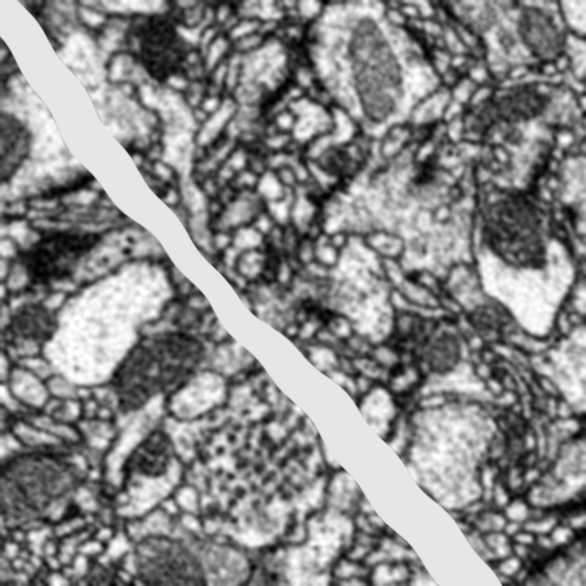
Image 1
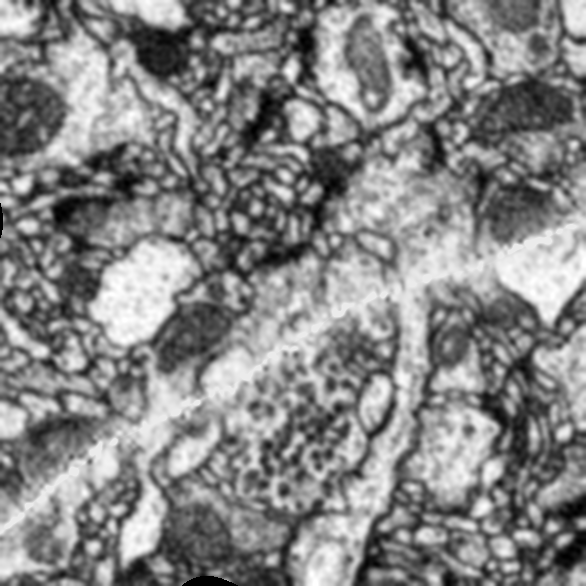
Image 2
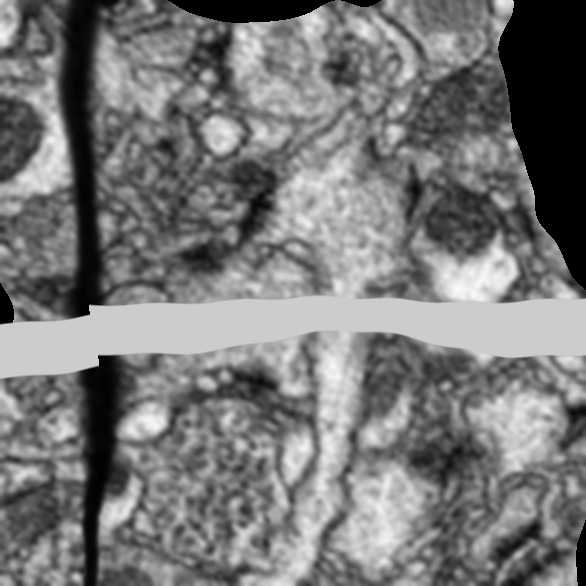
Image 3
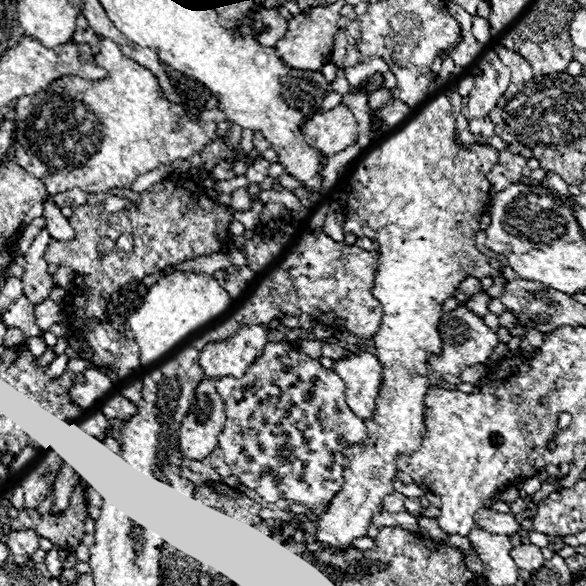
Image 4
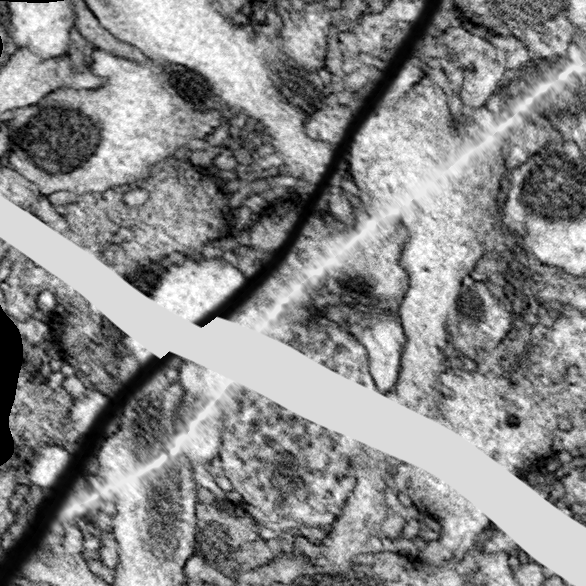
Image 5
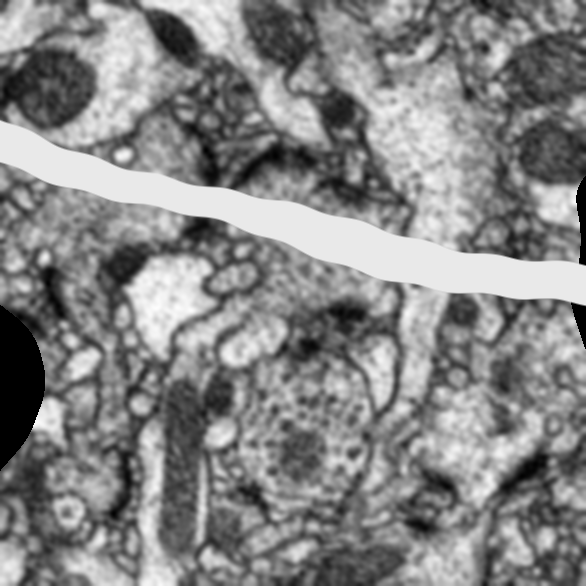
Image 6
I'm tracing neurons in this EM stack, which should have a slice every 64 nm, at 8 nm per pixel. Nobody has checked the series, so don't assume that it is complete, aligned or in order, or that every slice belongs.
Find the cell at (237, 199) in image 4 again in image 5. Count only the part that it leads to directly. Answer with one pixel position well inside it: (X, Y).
(238, 197)

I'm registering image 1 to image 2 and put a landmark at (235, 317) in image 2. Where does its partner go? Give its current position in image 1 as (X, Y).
(209, 341)

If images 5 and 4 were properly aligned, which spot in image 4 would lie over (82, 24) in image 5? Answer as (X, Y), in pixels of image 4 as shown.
(90, 11)

